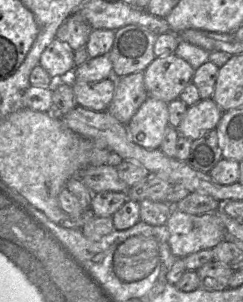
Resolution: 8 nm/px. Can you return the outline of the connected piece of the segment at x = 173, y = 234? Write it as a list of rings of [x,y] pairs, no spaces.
[[[173,208],[165,225],[169,231],[170,249],[176,258],[212,250],[224,240],[217,213],[193,215]]]

